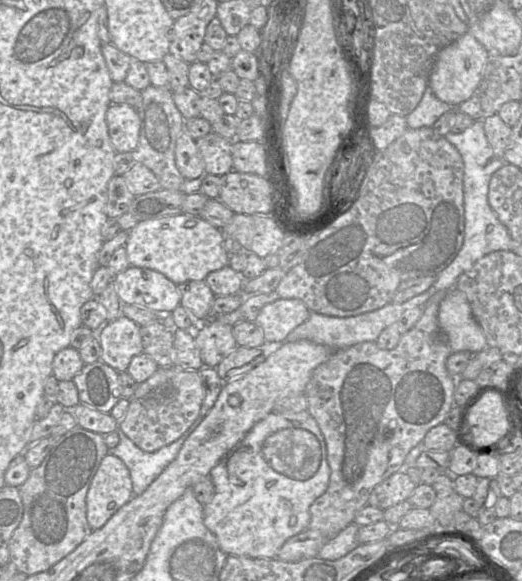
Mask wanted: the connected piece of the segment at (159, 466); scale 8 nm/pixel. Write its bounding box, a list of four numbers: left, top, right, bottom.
[109,428,191,494]

